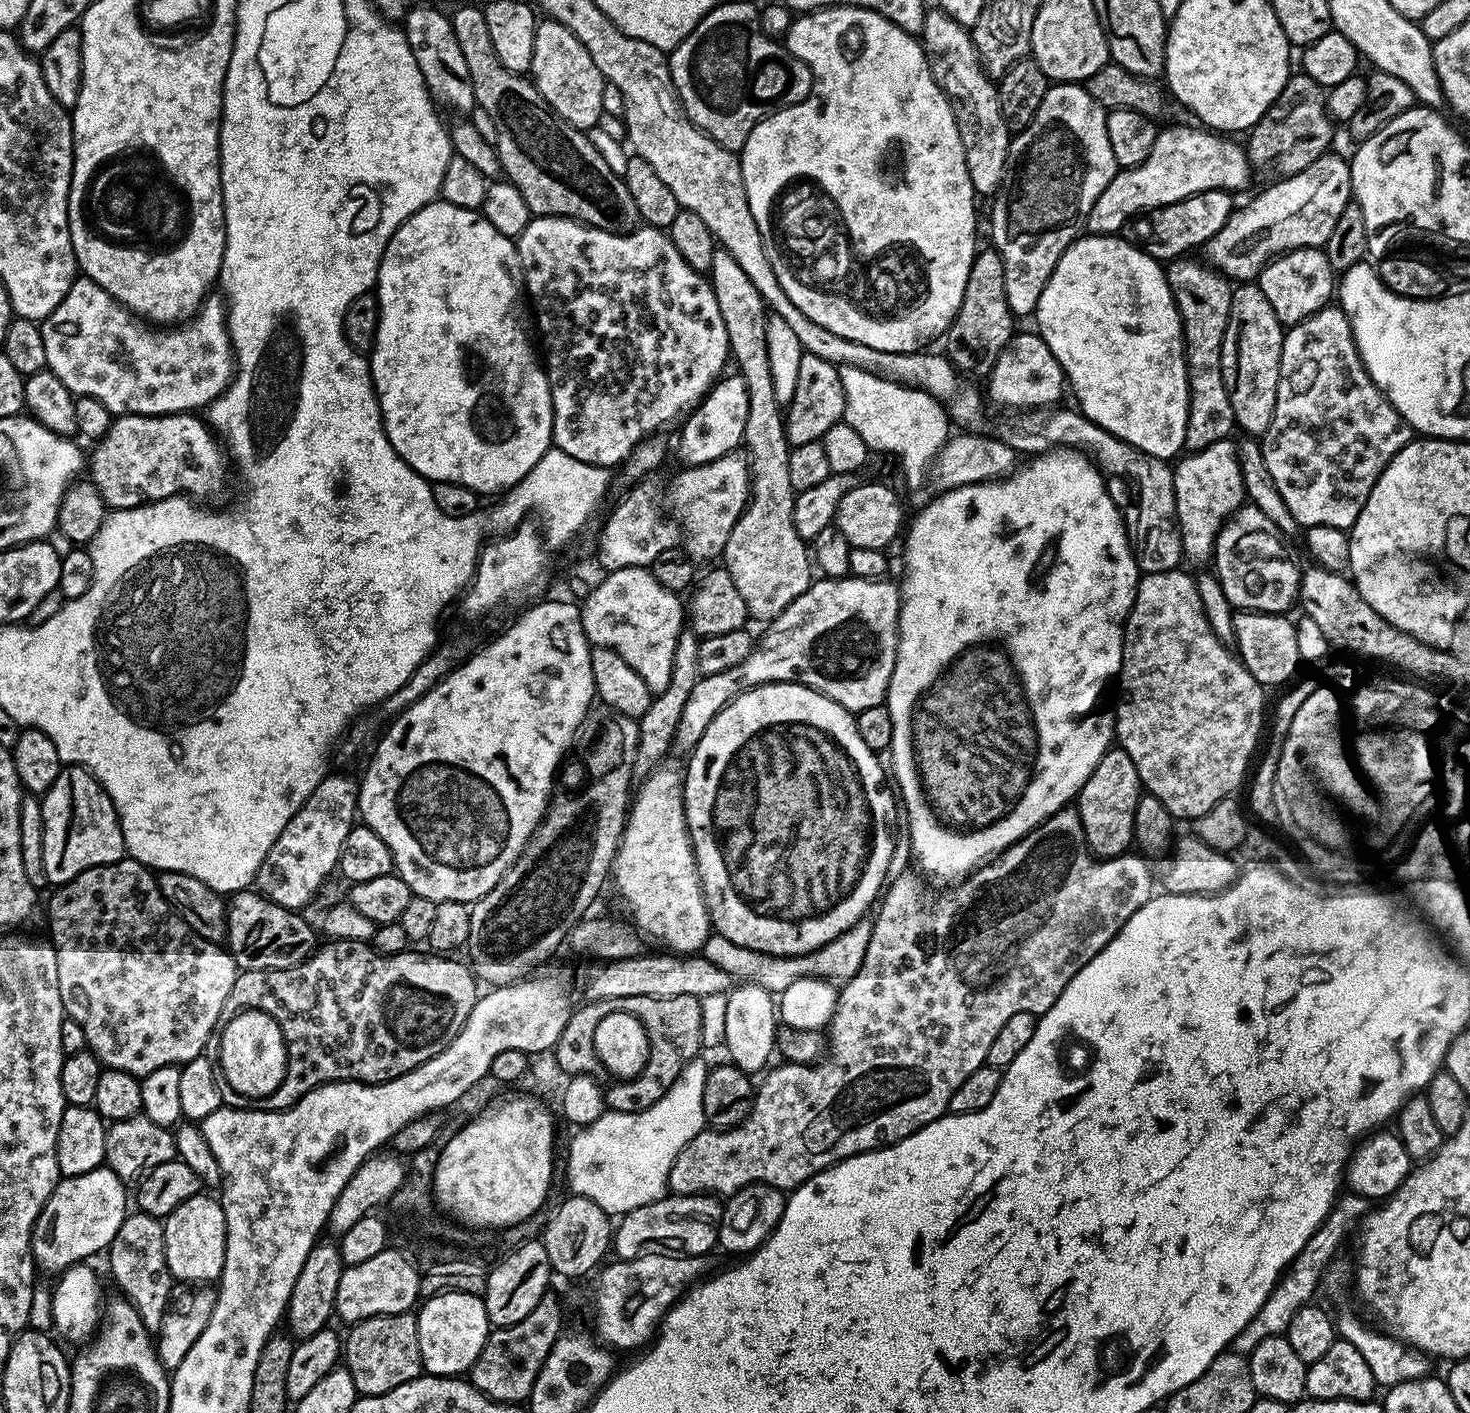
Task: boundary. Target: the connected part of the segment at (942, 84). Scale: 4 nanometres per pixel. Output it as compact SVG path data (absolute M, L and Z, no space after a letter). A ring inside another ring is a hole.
M928 10L924 13L924 25L918 36L938 86L952 101L952 113L956 119L958 134L962 138L972 186L980 194L995 193L996 187L1005 179L1004 163L1008 157L1010 133L1002 118L997 85L981 65L971 31L942 11Z

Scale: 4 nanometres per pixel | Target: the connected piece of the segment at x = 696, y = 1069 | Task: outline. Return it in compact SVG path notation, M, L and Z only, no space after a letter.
M700 1058L689 1061L662 1099L654 1102L654 1106L641 1112L606 1110L595 1122L577 1131L580 1133L568 1144L568 1184L575 1195L594 1202L612 1218L619 1218L625 1212L638 1210L638 1206L664 1199L668 1192L668 1175L670 1166L674 1166L674 1158L678 1158L681 1150L706 1128L702 1090L706 1086L709 1065L702 1061Z

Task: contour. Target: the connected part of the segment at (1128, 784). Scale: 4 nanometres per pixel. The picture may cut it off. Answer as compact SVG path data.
M1119 746L1109 747L1078 793L1084 842L1093 857L1111 858L1129 851L1128 843L1131 845L1134 840L1134 810L1141 795L1140 775L1134 762L1130 762L1130 754L1126 754Z

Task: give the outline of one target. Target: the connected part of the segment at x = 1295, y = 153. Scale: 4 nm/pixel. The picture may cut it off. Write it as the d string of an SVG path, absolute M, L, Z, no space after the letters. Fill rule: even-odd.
M1303 74L1289 75L1282 94L1278 94L1278 98L1270 106L1270 110L1266 110L1266 114L1262 114L1262 118L1247 133L1248 163L1255 171L1257 168L1258 171L1272 176L1268 178L1293 176L1295 172L1306 170L1306 166L1310 166L1310 162L1314 162L1329 151L1328 143L1332 140L1332 127L1334 127L1334 121L1328 115L1325 89L1321 88L1320 84L1314 82L1314 78L1309 76Z

